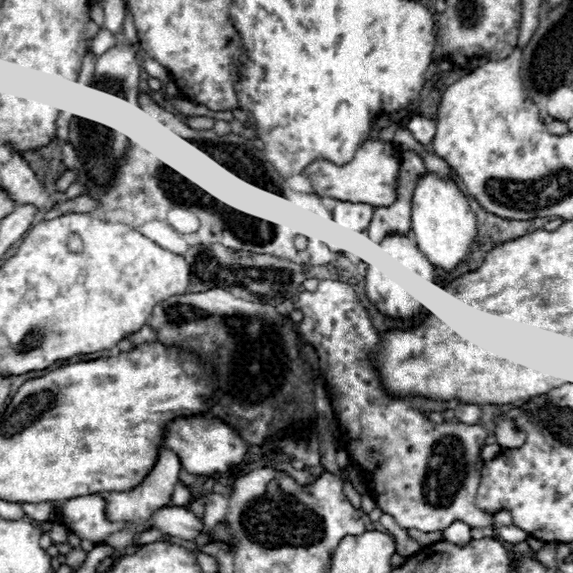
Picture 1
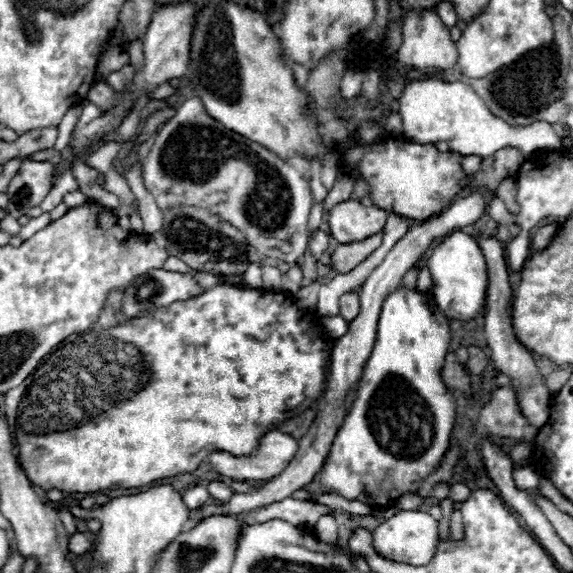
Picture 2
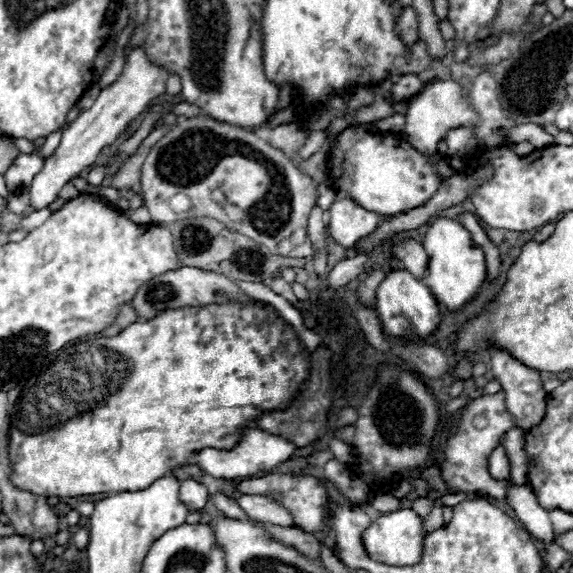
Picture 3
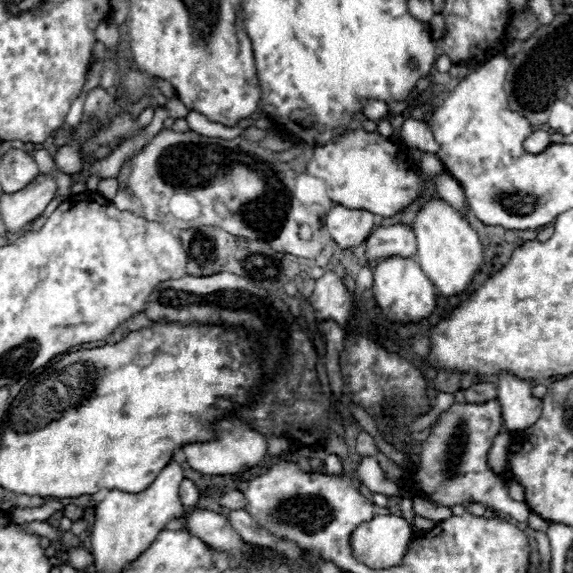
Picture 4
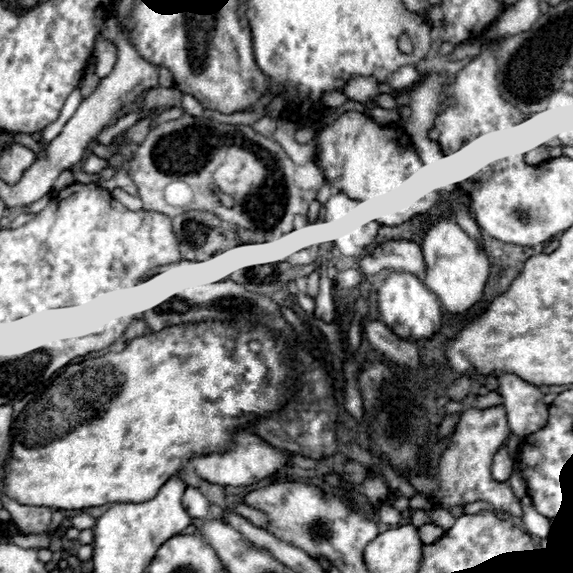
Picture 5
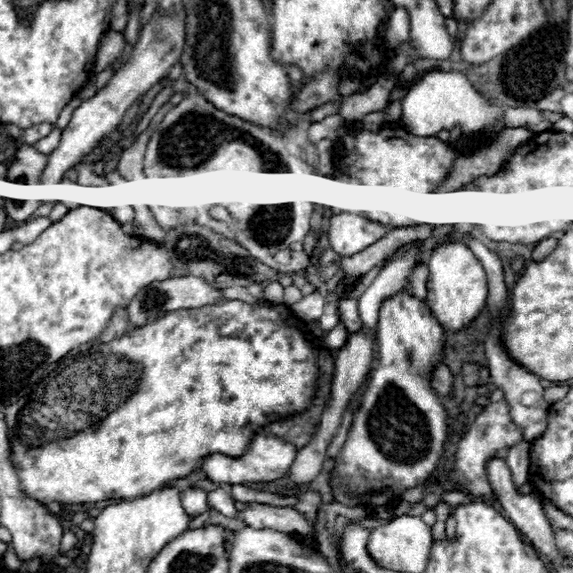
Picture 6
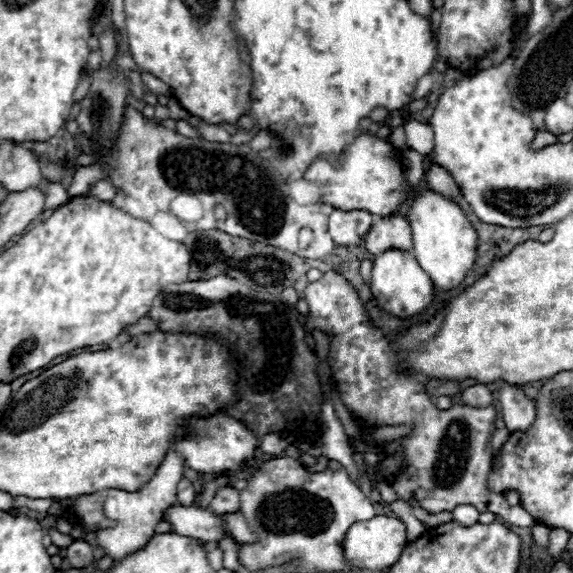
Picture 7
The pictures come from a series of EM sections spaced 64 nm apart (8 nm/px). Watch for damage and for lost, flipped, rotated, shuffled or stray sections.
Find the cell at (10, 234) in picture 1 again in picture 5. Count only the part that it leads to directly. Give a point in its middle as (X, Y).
(132, 75)

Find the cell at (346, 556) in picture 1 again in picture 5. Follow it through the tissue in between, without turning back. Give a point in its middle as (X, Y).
(396, 556)

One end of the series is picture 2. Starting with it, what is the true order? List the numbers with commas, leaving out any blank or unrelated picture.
2, 6, 3, 5, 4, 7, 1

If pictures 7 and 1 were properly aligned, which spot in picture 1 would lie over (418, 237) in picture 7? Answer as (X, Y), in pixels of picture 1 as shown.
(422, 229)

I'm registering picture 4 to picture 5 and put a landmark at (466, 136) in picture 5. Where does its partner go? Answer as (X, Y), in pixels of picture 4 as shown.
(470, 148)

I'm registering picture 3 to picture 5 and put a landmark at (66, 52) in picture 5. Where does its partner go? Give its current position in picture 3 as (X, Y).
(69, 60)

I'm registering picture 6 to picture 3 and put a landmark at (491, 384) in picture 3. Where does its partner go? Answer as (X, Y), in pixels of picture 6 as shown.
(491, 395)

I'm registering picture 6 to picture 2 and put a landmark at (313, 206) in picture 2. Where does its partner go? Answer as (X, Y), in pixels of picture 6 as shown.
(313, 219)

